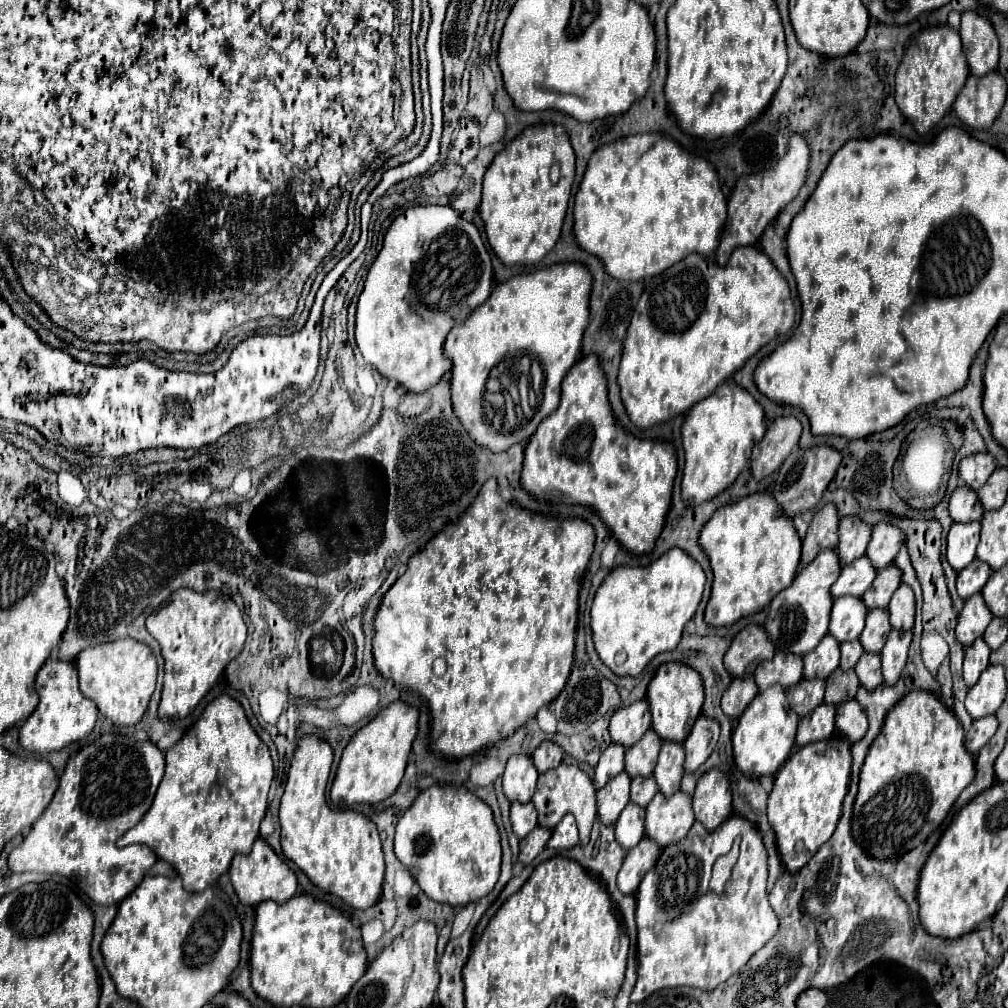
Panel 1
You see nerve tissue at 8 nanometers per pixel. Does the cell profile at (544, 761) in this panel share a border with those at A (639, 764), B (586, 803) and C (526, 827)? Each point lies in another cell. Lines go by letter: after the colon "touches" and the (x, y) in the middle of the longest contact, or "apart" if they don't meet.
A: apart
B: touches (553, 768)
C: apart

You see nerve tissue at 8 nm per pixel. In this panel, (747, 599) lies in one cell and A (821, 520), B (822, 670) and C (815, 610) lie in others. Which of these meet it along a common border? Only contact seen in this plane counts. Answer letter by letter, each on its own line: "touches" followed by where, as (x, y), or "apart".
A: touches (800, 553)
B: apart
C: touches (784, 588)

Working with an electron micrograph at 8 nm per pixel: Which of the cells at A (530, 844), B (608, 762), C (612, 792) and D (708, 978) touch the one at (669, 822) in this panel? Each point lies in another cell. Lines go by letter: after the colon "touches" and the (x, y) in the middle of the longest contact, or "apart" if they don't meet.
A: apart
B: apart
C: apart
D: touches (674, 842)

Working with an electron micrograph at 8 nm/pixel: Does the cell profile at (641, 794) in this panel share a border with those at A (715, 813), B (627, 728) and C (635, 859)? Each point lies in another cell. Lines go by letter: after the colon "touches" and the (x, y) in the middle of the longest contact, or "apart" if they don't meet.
A: apart
B: apart
C: apart

